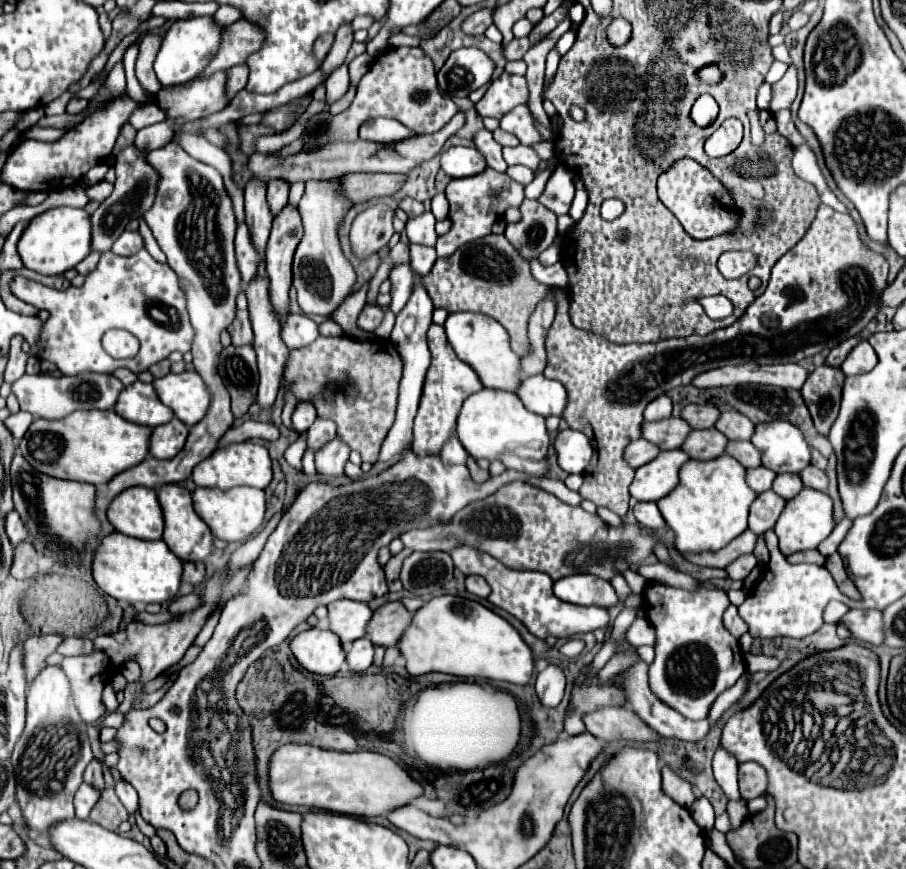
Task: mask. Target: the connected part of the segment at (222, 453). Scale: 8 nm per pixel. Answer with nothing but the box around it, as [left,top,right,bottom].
[193,441,271,491]

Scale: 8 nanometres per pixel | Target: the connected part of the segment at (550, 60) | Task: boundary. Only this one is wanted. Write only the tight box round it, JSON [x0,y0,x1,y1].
[545,49,561,80]

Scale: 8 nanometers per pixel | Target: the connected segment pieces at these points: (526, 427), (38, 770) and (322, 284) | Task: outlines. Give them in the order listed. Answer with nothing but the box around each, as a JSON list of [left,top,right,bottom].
[[455,389,549,477],[11,665,93,833],[293,179,357,317]]

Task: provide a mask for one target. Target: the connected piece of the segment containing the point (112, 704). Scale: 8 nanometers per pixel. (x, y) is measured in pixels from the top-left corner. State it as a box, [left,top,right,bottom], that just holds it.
[103,683,119,711]

